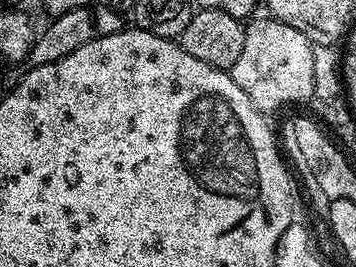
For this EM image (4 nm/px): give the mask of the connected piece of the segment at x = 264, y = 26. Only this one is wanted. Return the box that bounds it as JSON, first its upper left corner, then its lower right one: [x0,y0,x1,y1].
[229,16,315,112]

